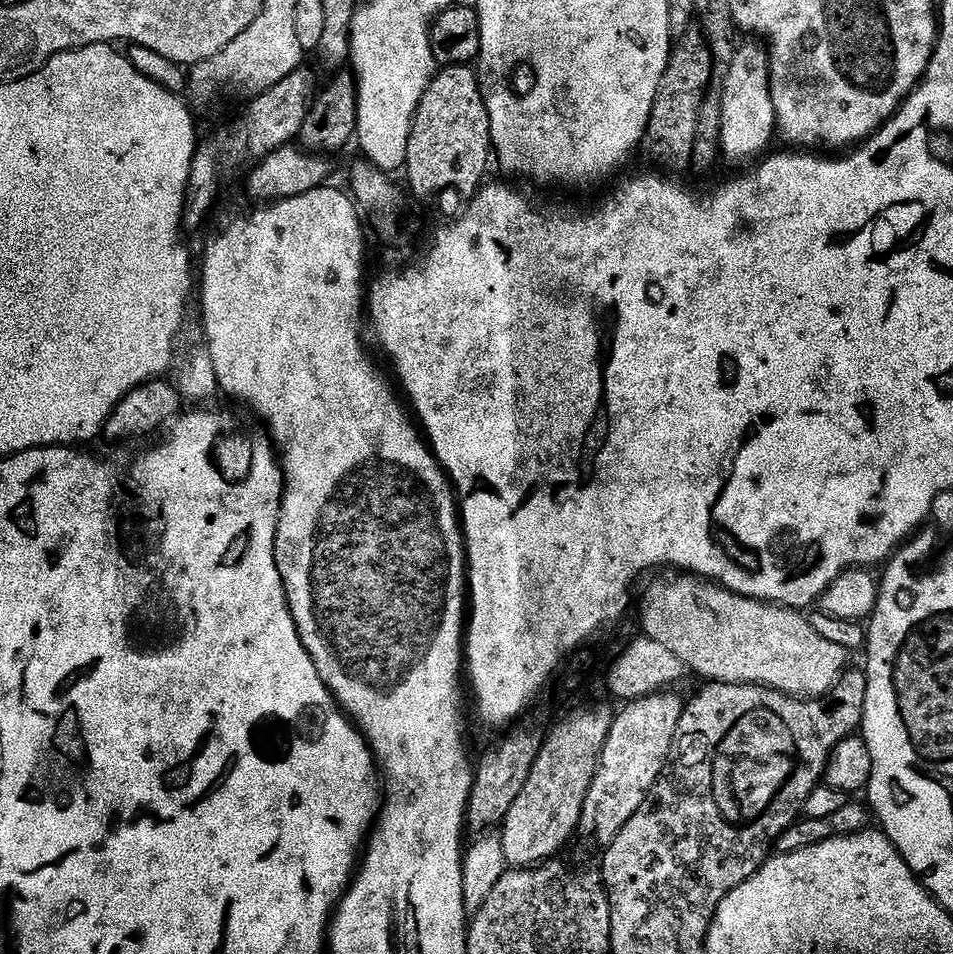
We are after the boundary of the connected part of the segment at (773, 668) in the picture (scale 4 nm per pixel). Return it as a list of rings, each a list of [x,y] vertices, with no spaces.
[[[664,574],[661,580],[656,580],[644,592],[644,597],[639,597],[638,608],[640,604],[640,620],[644,623],[642,628],[643,635],[650,637],[651,640],[662,642],[670,654],[674,654],[684,663],[685,669],[697,672],[708,682],[717,682],[723,684],[762,684],[769,688],[776,688],[779,692],[786,692],[789,696],[797,698],[824,698],[831,693],[832,687],[840,681],[849,667],[848,656],[849,649],[842,646],[834,646],[834,642],[829,642],[814,630],[811,619],[803,611],[795,608],[785,608],[782,604],[770,604],[767,600],[755,600],[749,596],[740,596],[737,592],[732,592],[729,588],[724,588],[721,584],[710,580],[705,580],[703,576],[695,574]]]

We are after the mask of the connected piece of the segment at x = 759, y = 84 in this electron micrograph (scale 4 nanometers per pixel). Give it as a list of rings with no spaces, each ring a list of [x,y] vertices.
[[[757,41],[747,42],[748,44],[743,43],[737,47],[731,66],[724,74],[726,80],[721,91],[721,155],[732,164],[753,163],[759,159],[777,131],[776,111],[769,82],[769,51]]]

